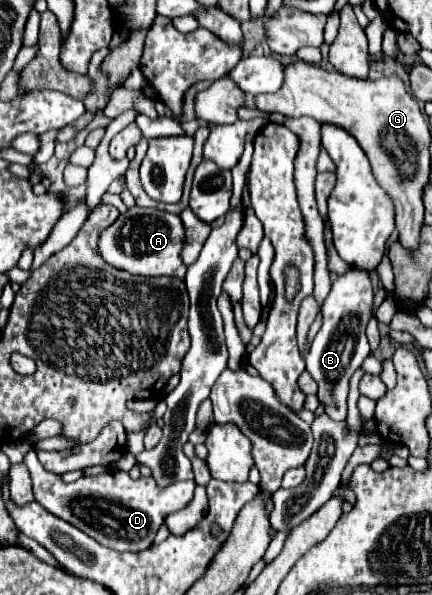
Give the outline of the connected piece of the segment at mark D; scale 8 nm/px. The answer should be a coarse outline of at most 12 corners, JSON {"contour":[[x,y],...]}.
{"contour":[[35,451],[37,503],[117,551],[151,547],[191,479],[107,471],[65,485]]}

